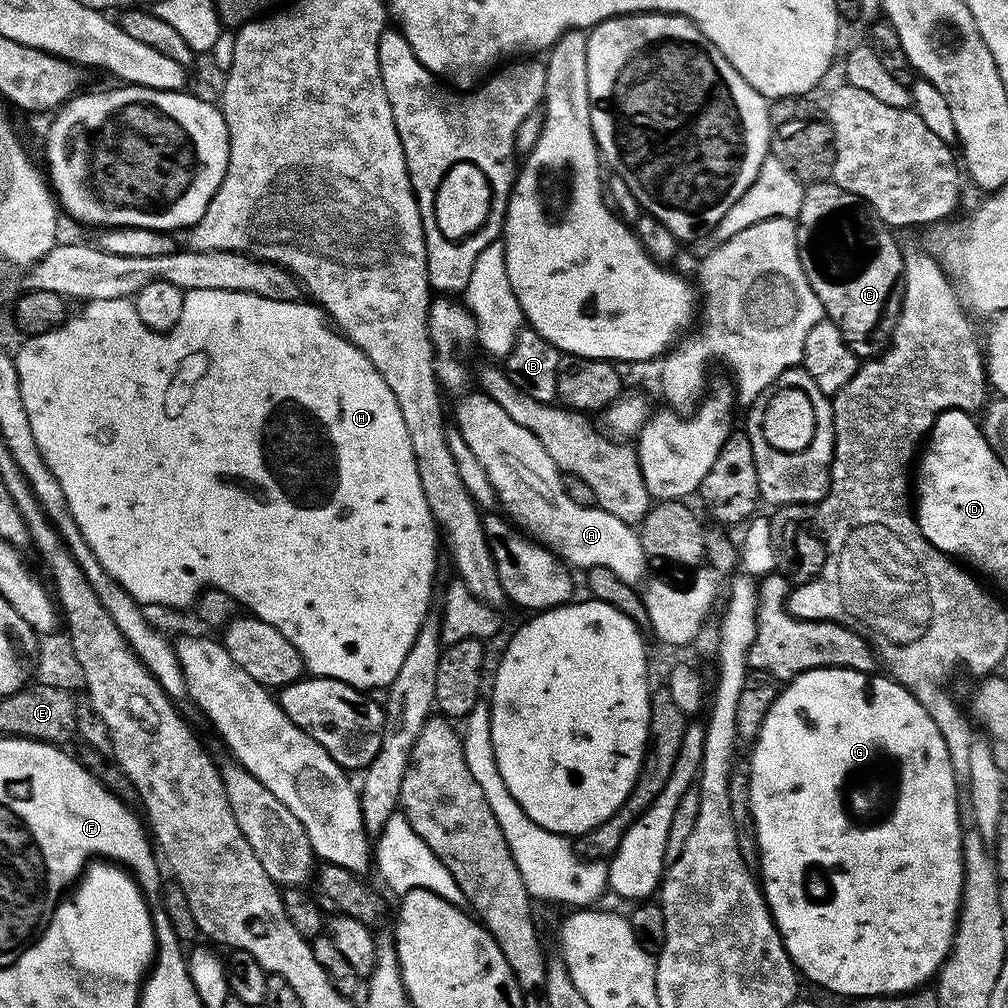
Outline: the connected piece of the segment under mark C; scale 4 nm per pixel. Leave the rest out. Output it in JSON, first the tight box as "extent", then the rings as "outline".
{"extent":[795,182,906,358],"outline":[[[821,182],[807,185],[802,198],[802,210],[797,214],[795,221],[796,237],[798,238],[798,258],[802,262],[802,270],[810,282],[814,294],[818,294],[818,302],[822,302],[825,317],[832,320],[834,326],[838,326],[838,330],[842,330],[842,338],[846,338],[850,350],[857,358],[871,358],[880,355],[892,343],[892,332],[896,329],[896,323],[900,317],[900,307],[904,301],[904,258],[906,252],[905,249],[900,249],[899,242],[892,237],[895,236],[893,229],[876,217],[875,212],[869,208],[865,200],[850,194],[850,190],[842,190],[839,182]]]}

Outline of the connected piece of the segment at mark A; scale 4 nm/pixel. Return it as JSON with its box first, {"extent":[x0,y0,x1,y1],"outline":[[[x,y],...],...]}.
{"extent":[454,390,650,586],"outline":[[[479,390],[472,391],[457,399],[461,400],[456,404],[454,427],[461,432],[466,445],[470,446],[471,453],[486,470],[490,484],[497,492],[499,507],[506,513],[507,519],[527,533],[537,544],[549,548],[555,556],[560,557],[573,569],[587,570],[594,566],[606,566],[606,570],[614,570],[614,574],[618,574],[622,582],[633,586],[639,585],[645,579],[644,571],[647,570],[648,564],[650,565],[649,557],[644,555],[639,531],[633,525],[622,522],[622,518],[614,518],[614,514],[598,506],[587,508],[573,502],[570,494],[564,492],[564,476],[556,467],[554,458],[546,454],[546,446],[542,446],[542,442],[538,442],[538,438],[534,438],[534,434],[530,434],[526,426],[518,426],[518,422],[514,422],[514,418],[510,418],[510,414],[506,414],[506,410],[498,406],[498,402],[494,402]]]}

